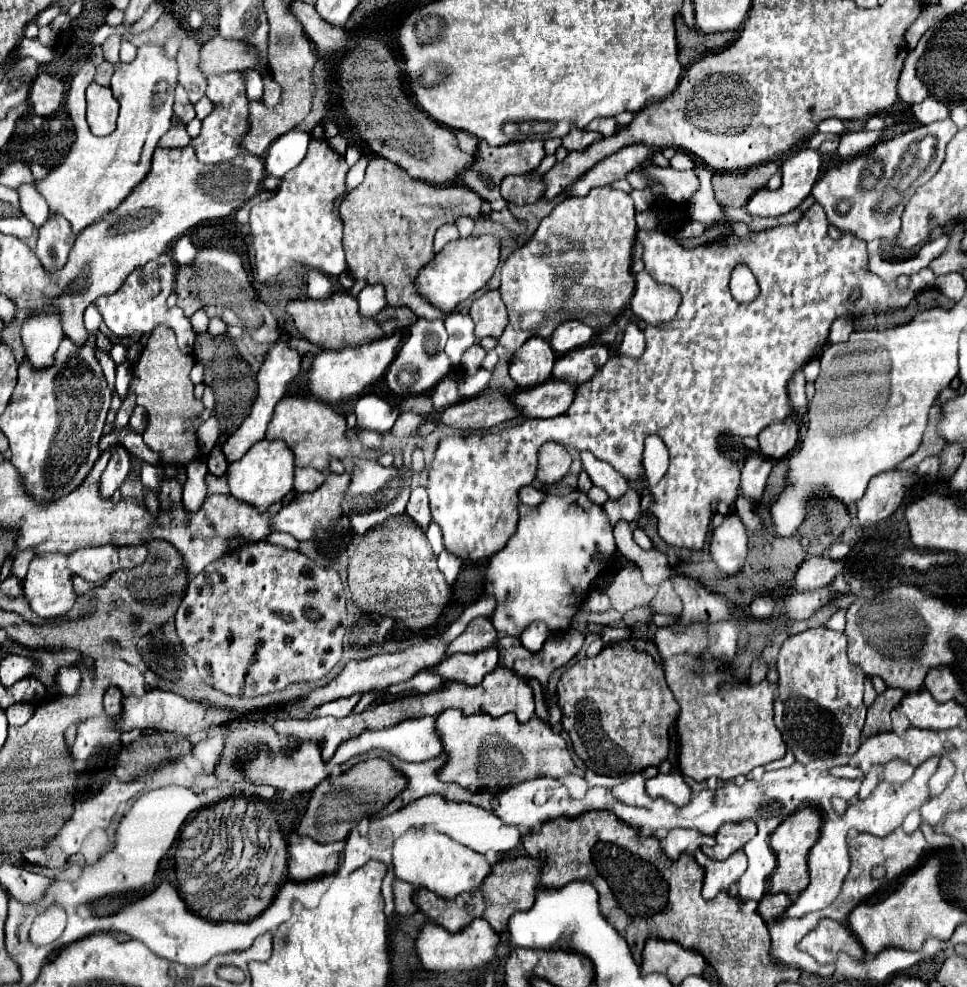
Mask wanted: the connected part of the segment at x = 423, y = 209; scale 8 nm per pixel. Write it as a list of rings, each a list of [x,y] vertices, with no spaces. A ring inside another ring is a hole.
[[[374,156],[366,168],[364,182],[340,204],[348,274],[366,284],[382,284],[388,306],[410,306],[418,318],[426,320],[444,318],[440,310],[414,294],[412,280],[434,258],[432,240],[436,230],[444,224],[454,224],[462,216],[478,220],[482,204],[484,200],[464,186],[432,186],[410,178],[386,158]]]

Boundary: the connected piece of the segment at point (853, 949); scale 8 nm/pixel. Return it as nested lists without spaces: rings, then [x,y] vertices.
[[[828,918],[818,922],[818,926],[800,940],[798,948],[802,952],[808,952],[820,964],[836,962],[836,956],[840,950],[848,952],[856,960],[862,960],[866,956],[866,950],[862,948],[860,940],[852,934],[848,924],[834,922]]]

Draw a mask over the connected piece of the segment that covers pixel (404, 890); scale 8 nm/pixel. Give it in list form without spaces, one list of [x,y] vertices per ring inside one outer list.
[[[394,880],[394,904],[396,904],[396,912],[400,916],[410,916],[418,910],[414,904],[414,894],[416,894],[414,886],[410,886],[402,880]]]

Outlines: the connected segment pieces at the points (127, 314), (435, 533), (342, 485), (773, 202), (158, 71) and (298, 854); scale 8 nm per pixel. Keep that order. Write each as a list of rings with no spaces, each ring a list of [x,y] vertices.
[[[162,254],[160,258],[148,262],[144,268],[136,268],[132,274],[128,274],[124,284],[114,294],[98,298],[94,304],[104,318],[104,324],[120,338],[132,336],[136,332],[148,334],[156,326],[166,324],[176,332],[178,344],[182,348],[186,348],[186,352],[192,352],[196,334],[192,330],[190,320],[184,316],[184,312],[180,308],[168,308],[166,306],[166,300],[172,294],[174,286],[176,286],[176,264],[174,264],[174,260],[170,262],[168,254]]]
[[[432,522],[426,534],[428,534],[428,540],[430,540],[430,544],[432,544],[432,550],[434,550],[434,554],[438,556],[438,554],[444,550],[444,544],[442,544],[442,534],[440,534],[438,526],[434,526],[434,522]]]
[[[344,472],[344,474],[330,474],[326,478],[326,482],[316,490],[316,492],[310,492],[310,494],[300,494],[298,500],[290,502],[288,506],[284,506],[276,520],[274,520],[274,526],[276,526],[276,532],[286,532],[286,534],[292,534],[296,540],[314,540],[316,538],[316,532],[322,528],[322,530],[328,530],[330,522],[338,520],[340,514],[342,514],[342,498],[350,486],[350,478],[352,474],[350,472]]]
[[[804,148],[782,164],[782,186],[774,192],[760,190],[746,204],[750,216],[780,216],[794,210],[812,190],[820,172],[818,150]]]
[[[160,44],[140,46],[138,56],[128,64],[118,64],[111,78],[110,89],[120,102],[116,130],[102,138],[76,134],[76,142],[66,160],[50,170],[46,178],[34,182],[38,192],[46,198],[50,212],[62,214],[72,224],[74,234],[80,234],[86,226],[100,220],[102,214],[116,210],[148,176],[154,150],[172,120],[176,78],[176,62],[164,56]]]
[[[290,836],[290,858],[288,872],[296,882],[308,882],[326,874],[334,874],[340,866],[340,852],[344,842],[318,844],[310,838]]]

